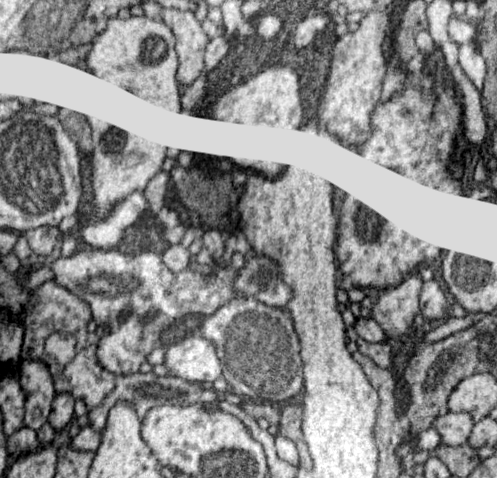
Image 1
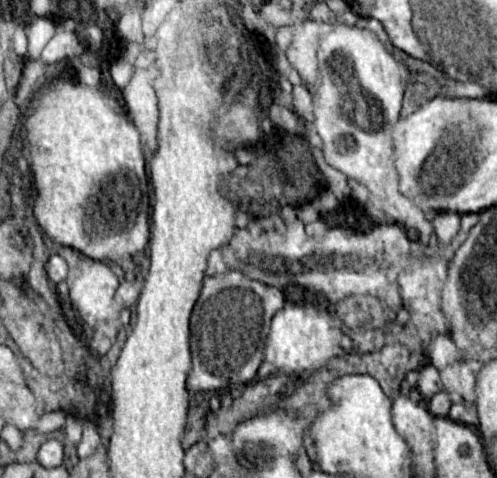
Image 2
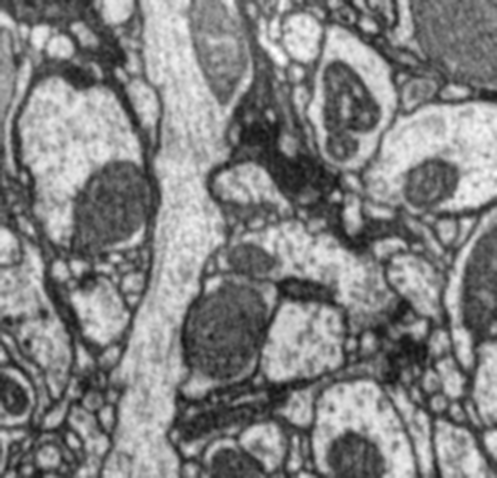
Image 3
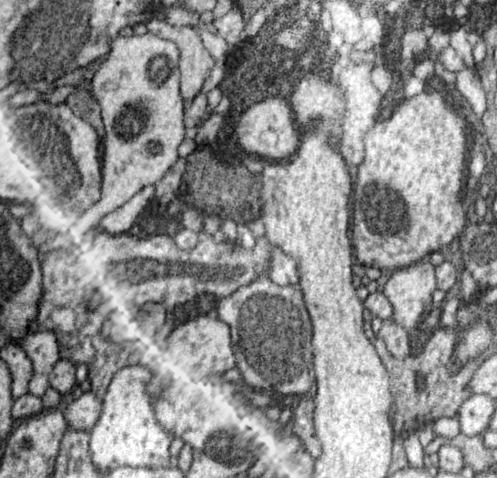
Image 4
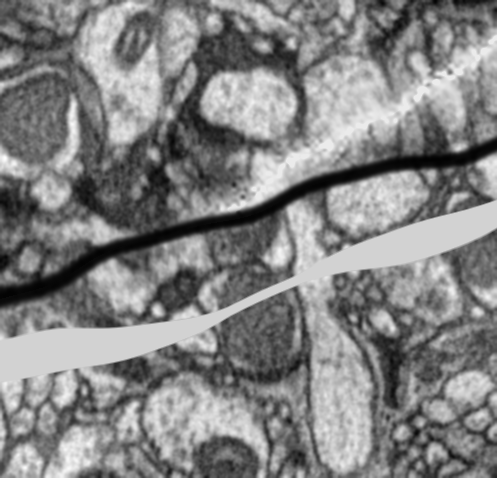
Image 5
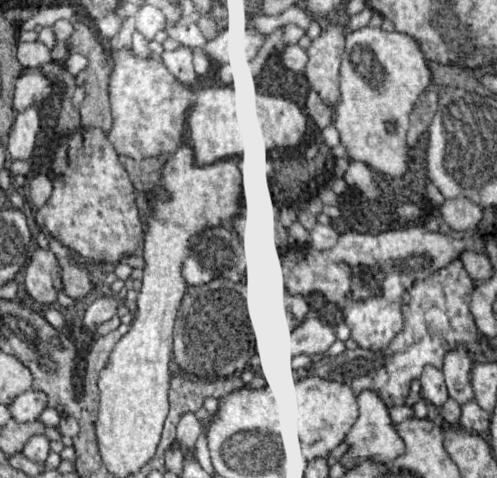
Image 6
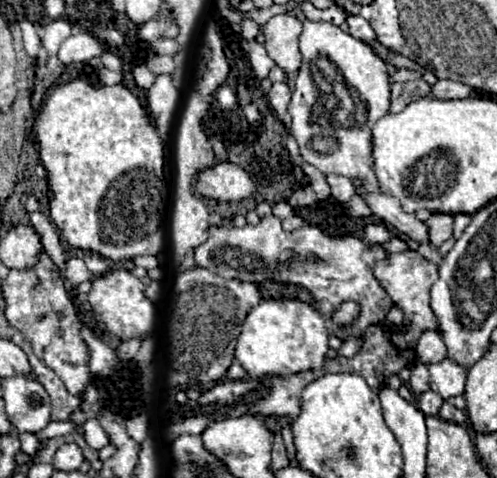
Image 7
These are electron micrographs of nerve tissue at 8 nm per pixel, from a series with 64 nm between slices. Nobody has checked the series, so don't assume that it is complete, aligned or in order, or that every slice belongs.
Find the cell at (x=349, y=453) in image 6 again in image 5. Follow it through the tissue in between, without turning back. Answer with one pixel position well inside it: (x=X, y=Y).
(x=127, y=430)

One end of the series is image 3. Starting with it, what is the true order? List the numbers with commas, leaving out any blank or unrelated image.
3, 7, 2, 4, 1, 6, 5

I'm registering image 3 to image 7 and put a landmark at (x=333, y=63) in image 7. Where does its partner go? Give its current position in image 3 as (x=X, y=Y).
(x=348, y=64)

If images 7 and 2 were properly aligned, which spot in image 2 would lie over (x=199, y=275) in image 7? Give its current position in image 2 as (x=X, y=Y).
(x=227, y=278)

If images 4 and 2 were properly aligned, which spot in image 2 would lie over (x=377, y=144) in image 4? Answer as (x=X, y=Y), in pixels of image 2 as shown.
(x=124, y=137)

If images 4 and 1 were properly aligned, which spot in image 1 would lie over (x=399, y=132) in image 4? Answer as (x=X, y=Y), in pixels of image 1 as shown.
(x=402, y=103)

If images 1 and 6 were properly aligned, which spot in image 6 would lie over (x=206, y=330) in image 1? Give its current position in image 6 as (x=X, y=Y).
(x=301, y=307)

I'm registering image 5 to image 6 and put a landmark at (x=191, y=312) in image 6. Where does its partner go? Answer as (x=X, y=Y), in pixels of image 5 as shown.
(x=285, y=304)

